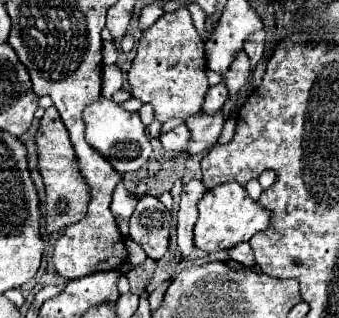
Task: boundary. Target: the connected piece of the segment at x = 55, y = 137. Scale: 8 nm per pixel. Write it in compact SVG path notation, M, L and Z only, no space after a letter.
M48 107L44 117L40 119L36 143L38 143L38 155L40 155L38 167L46 185L46 227L50 233L54 233L54 231L62 231L68 225L78 223L86 215L90 189L86 187L86 181L80 173L78 159L74 153L74 145L70 143L68 131L54 107Z

